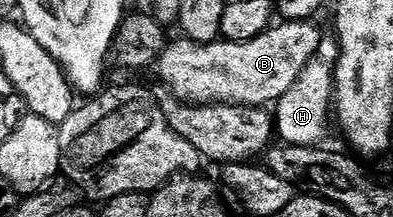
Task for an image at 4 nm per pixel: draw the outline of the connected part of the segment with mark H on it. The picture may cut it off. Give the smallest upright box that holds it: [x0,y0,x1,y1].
[274,36,340,146]

